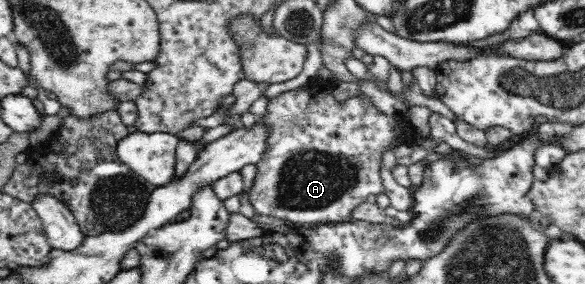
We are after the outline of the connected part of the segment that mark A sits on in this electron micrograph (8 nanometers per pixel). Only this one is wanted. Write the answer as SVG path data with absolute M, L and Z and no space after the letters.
M312 79L306 86L306 88L298 88L297 90L281 93L276 97L272 97L268 100L268 112L263 117L264 123L270 127L270 136L268 136L268 150L264 152L261 159L257 162L257 170L250 190L247 192L247 199L250 201L252 208L256 211L256 214L260 216L266 216L266 218L274 218L274 220L282 220L284 224L287 224L291 228L299 228L302 225L315 225L316 223L335 223L352 221L351 212L359 204L366 203L366 198L370 194L382 194L384 187L379 175L379 168L382 164L382 155L386 149L392 149L395 146L404 143L415 143L415 130L412 129L407 122L405 122L404 115L386 116L372 105L365 95L367 102L361 101L356 97L348 98L344 104L338 104L332 96L334 82L326 79Z

